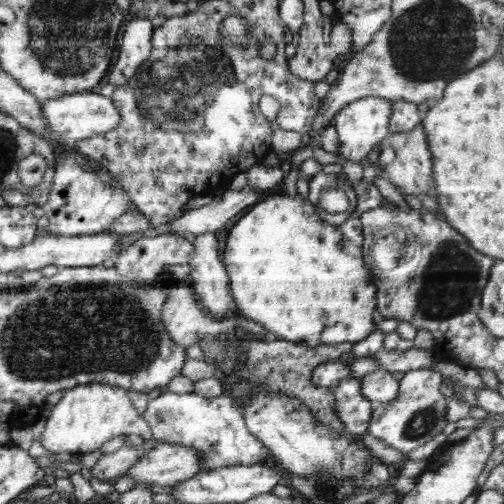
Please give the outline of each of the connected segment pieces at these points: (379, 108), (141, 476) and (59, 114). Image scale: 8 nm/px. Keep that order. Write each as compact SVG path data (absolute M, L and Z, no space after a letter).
M366 96L361 100L342 108L332 120L332 125L338 133L338 151L346 161L366 160L375 146L389 134L390 116L392 116L393 102L378 96Z
M161 442L146 457L124 472L123 477L131 482L144 482L172 486L191 479L202 470L200 454L186 446Z
M84 91L74 94L65 94L56 99L44 102L44 116L47 126L53 134L70 142L79 141L94 135L101 135L119 125L121 116L114 107L111 98L96 92Z

